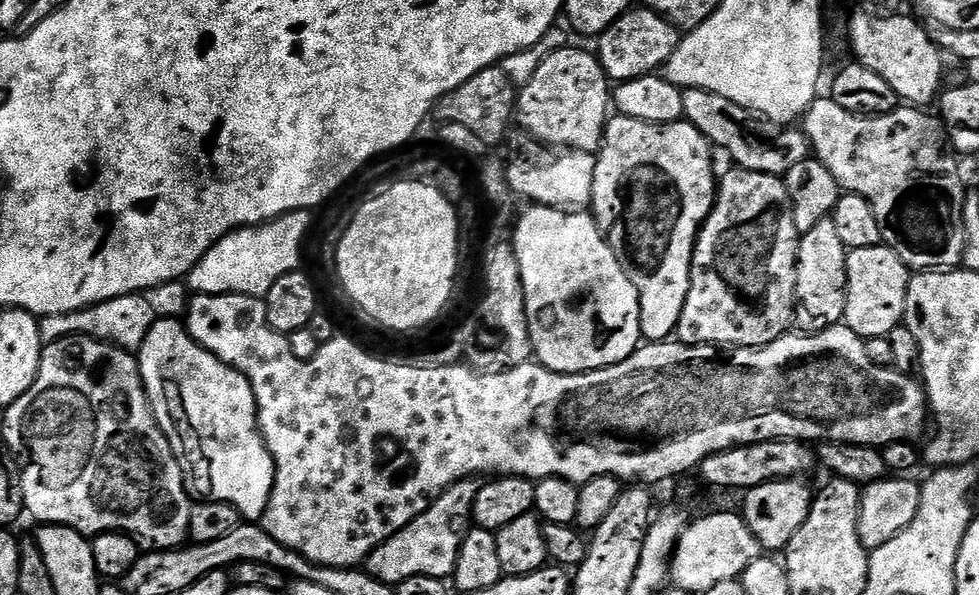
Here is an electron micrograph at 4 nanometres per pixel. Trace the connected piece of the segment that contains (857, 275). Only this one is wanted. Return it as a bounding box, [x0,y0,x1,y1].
[843,246,910,340]

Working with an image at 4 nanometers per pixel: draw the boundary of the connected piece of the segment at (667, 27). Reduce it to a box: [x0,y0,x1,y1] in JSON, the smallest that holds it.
[595,6,681,81]

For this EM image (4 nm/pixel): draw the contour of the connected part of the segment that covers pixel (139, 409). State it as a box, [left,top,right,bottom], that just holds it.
[2,335,194,552]

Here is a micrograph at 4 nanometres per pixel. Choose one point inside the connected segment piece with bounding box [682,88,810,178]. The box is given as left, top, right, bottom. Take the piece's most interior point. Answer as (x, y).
(722, 122)

